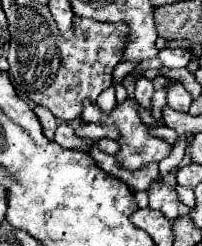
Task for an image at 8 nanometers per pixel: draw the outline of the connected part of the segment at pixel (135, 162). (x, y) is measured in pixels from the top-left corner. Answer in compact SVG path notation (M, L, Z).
M126 98L124 102L118 102L110 114L104 114L96 102L84 100L84 104L82 104L82 120L84 122L94 122L94 124L100 124L104 128L112 128L112 130L120 132L120 138L116 140L118 146L120 146L120 150L114 154L114 158L116 158L116 162L118 162L120 168L126 168L130 172L140 170L140 168L144 168L150 162L158 164L160 160L164 160L172 152L172 144L168 144L162 138L152 136L152 126L148 126L148 124L142 122L142 118L140 118L140 106L132 98Z

